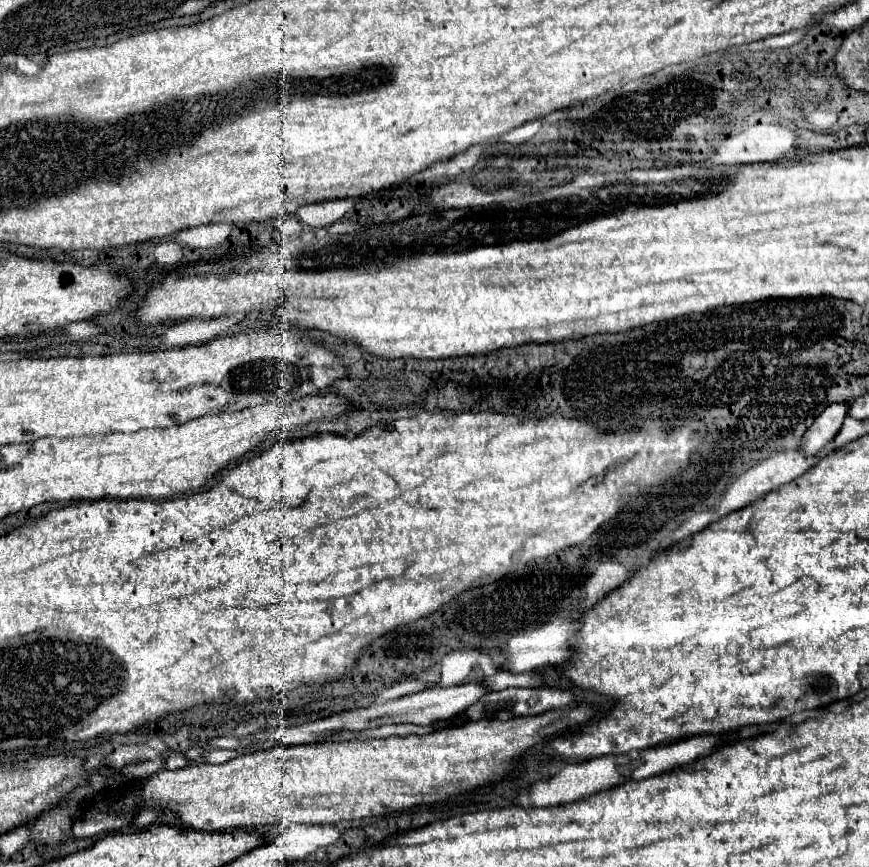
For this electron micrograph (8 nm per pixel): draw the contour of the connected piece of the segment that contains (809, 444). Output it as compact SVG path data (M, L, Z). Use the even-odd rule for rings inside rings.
M834 402L830 404L808 428L804 440L802 440L802 450L806 454L816 454L820 448L824 448L842 428L842 422L850 410L850 402Z

